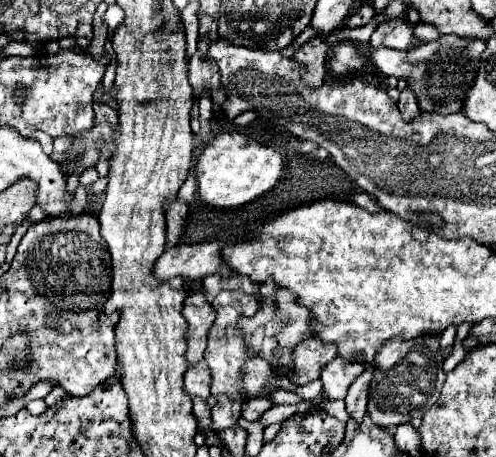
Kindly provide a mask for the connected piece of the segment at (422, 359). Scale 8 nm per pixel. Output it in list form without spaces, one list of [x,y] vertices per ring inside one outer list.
[[[419,336],[409,342],[391,338],[377,350],[373,366],[375,372],[369,384],[367,412],[373,416],[375,424],[381,424],[381,428],[393,428],[423,416],[439,398],[445,382],[443,352],[439,350],[437,336]]]

